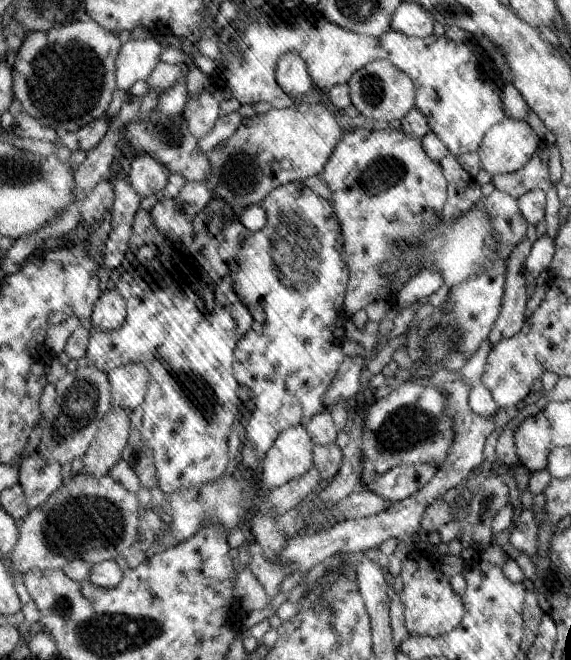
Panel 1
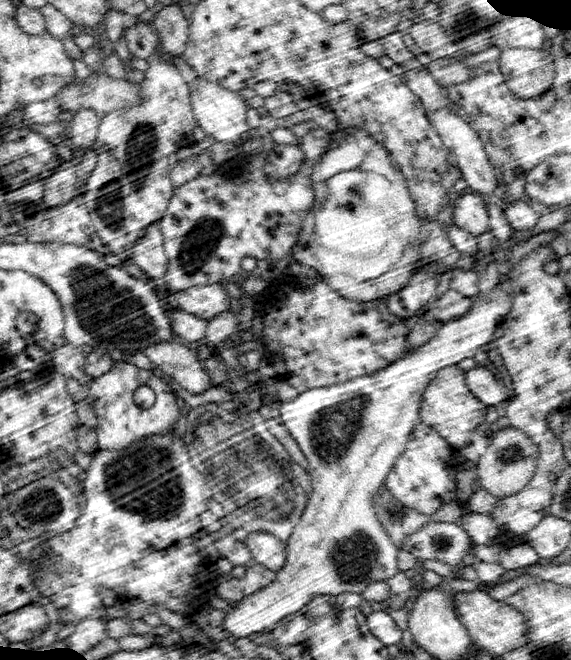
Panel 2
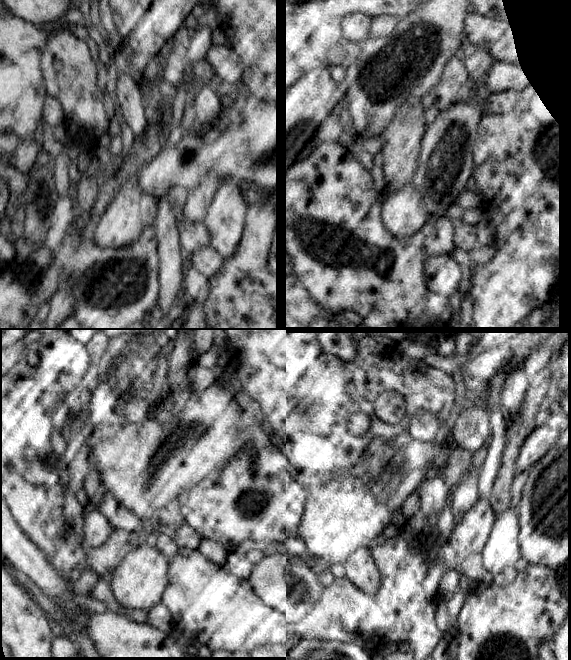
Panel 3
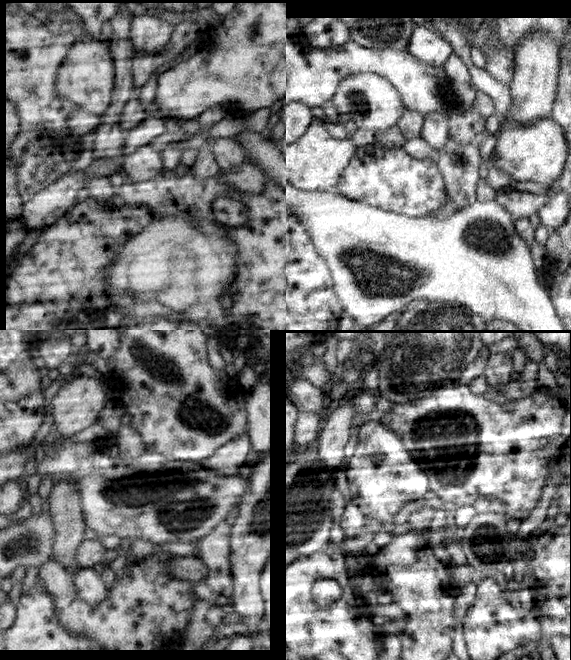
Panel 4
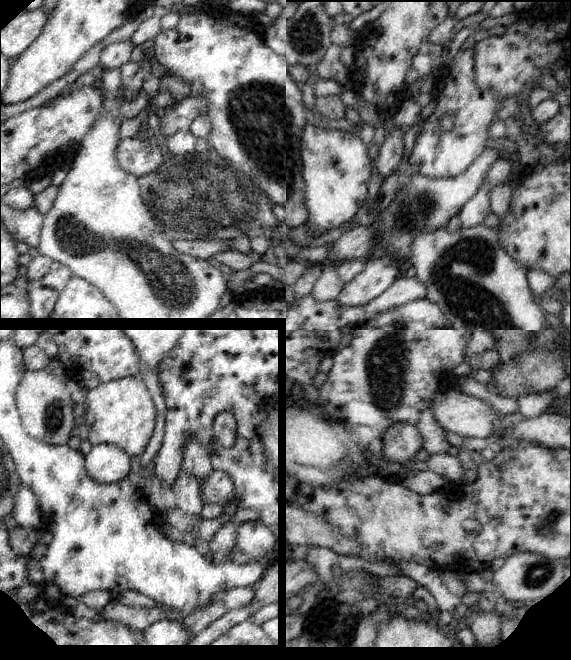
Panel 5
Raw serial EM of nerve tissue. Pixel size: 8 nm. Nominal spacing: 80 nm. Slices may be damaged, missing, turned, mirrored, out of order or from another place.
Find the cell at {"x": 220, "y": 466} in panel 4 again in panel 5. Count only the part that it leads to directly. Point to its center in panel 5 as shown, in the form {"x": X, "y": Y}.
{"x": 241, "y": 353}

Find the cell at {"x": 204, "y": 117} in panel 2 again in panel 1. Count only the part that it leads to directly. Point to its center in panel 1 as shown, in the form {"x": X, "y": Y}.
{"x": 128, "y": 384}

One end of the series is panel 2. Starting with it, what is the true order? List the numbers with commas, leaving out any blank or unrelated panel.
2, 4, 5, 3, 1

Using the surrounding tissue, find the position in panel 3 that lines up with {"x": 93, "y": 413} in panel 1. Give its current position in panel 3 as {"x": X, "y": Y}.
{"x": 424, "y": 181}

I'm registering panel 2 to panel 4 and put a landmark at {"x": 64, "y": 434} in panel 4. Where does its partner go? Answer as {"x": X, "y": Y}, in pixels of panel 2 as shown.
{"x": 198, "y": 104}

